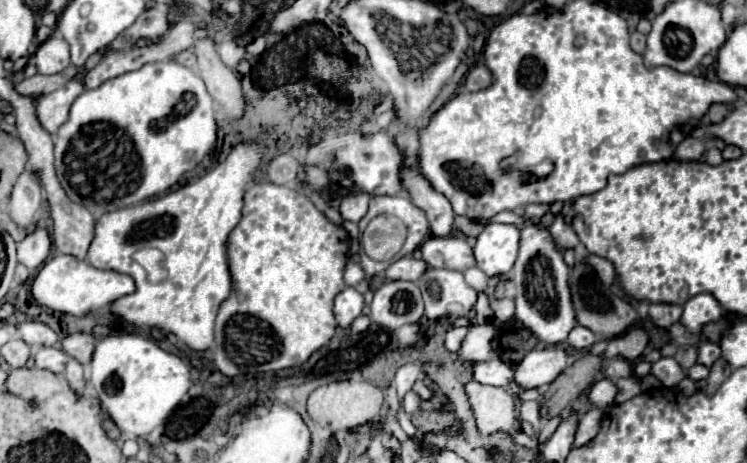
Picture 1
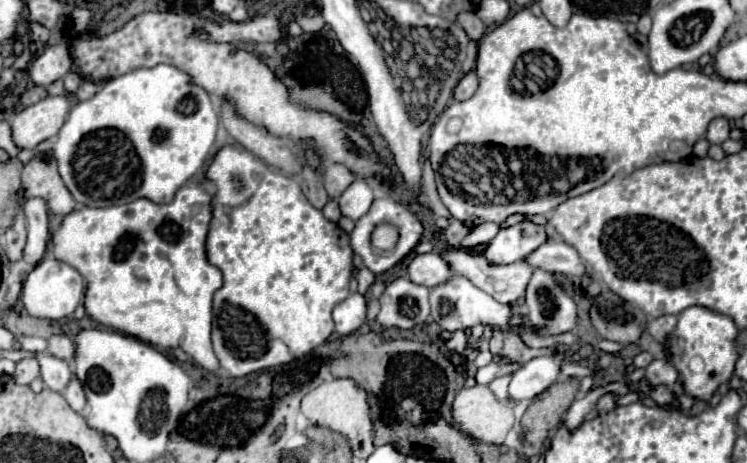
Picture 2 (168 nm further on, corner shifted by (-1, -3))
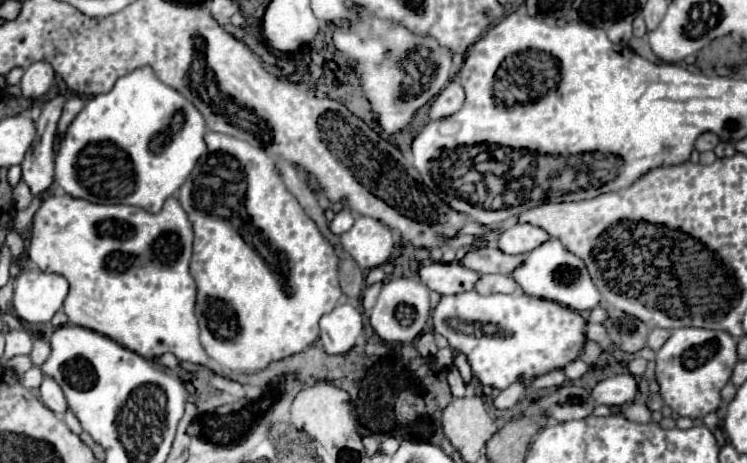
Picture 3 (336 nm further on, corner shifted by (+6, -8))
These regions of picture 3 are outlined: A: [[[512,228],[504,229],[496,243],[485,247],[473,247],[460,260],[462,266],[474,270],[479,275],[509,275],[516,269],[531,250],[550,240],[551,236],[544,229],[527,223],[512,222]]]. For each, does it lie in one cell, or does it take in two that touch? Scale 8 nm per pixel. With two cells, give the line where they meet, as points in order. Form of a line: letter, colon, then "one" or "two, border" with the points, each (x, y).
A: two, border (494, 243), (508, 254), (524, 255)

